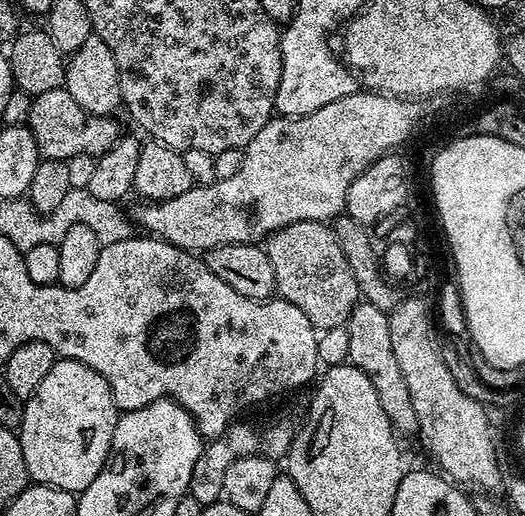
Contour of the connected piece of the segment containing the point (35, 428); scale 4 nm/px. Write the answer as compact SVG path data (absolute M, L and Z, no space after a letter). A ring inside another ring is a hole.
M57 359L36 394L24 403L18 436L29 478L38 485L83 493L108 462L117 416L112 388L98 371L80 361Z

